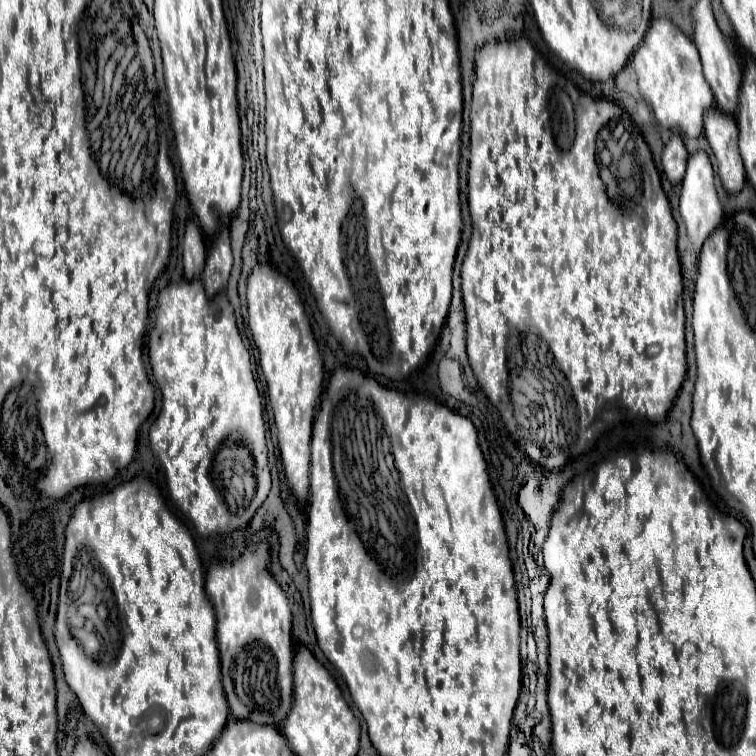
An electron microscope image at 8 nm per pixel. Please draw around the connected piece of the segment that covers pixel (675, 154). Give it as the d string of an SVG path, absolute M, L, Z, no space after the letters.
M672 135L662 153L662 169L664 169L666 179L672 185L680 183L680 179L684 177L686 161L688 161L688 151L686 151L682 139L678 135Z

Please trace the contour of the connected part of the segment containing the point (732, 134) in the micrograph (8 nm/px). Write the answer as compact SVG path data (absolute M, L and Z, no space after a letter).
M714 109L704 115L704 135L712 147L716 159L716 173L726 193L738 193L744 179L744 165L740 163L740 153L736 147L736 119L732 115L720 115Z

